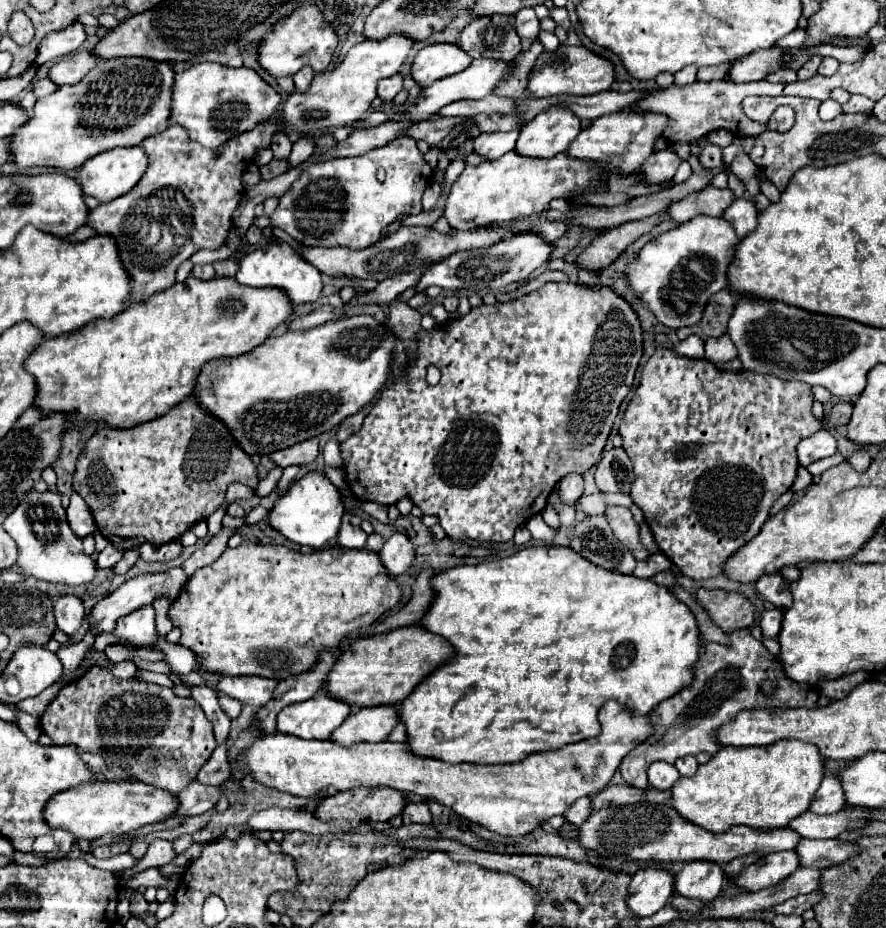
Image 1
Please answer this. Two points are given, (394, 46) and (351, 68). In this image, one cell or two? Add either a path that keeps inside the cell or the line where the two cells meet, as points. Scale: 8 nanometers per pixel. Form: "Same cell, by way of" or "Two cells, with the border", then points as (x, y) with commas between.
Same cell, by way of (372, 61)

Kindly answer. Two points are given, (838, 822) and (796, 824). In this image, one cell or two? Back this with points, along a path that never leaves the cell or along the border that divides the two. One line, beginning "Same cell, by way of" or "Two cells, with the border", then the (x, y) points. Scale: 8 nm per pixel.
Same cell, by way of (814, 824)

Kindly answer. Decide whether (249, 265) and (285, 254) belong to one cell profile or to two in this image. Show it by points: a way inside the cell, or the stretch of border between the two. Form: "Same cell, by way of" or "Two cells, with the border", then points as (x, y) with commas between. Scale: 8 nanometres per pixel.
Same cell, by way of (254, 260)

